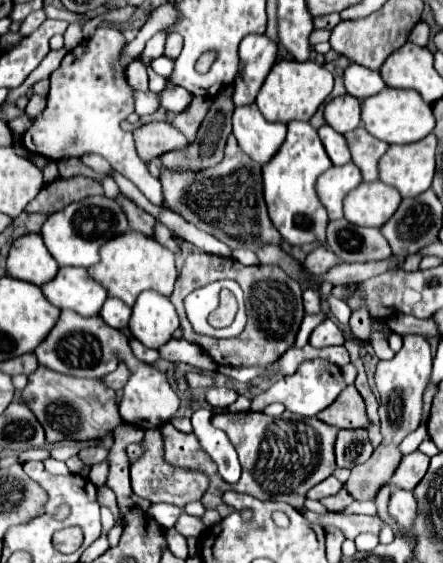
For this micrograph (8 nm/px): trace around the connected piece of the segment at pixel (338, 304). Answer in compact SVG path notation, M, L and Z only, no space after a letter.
M333 294L327 298L327 304L329 304L331 312L333 312L333 314L339 318L339 322L341 322L343 326L349 326L349 316L351 316L351 310L349 310L349 306L347 306L343 300L335 298Z

